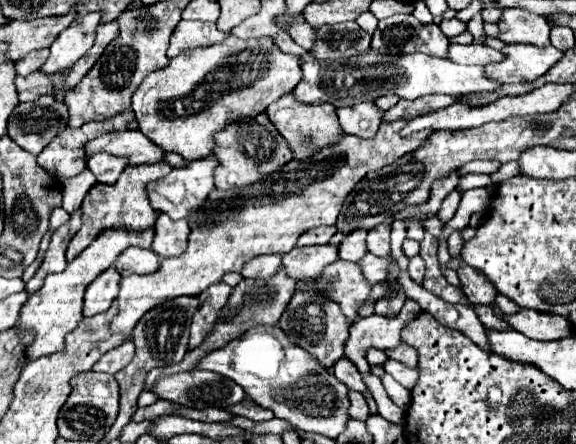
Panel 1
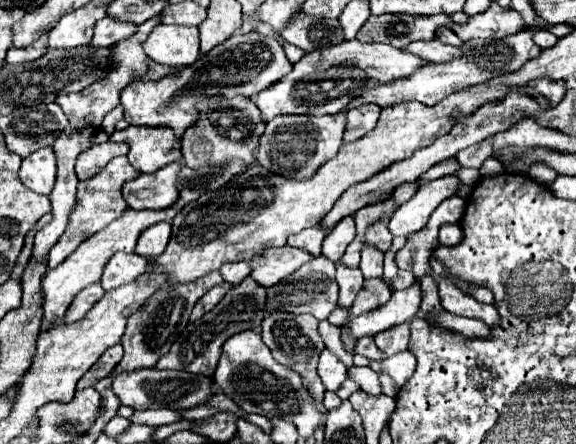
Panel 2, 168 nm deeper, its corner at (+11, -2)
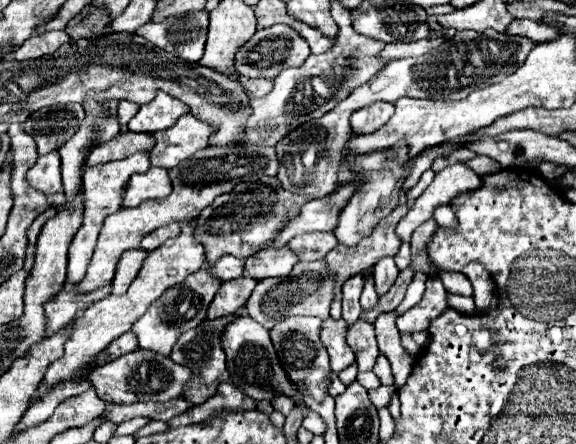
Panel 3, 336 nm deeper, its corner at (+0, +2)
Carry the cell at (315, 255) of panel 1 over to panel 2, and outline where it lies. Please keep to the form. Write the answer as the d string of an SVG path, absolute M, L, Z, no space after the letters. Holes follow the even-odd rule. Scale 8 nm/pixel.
M291 246L281 248L267 248L261 254L253 256L251 264L251 278L257 280L257 284L269 288L283 280L285 276L293 274L301 264L313 260L305 250L297 250Z

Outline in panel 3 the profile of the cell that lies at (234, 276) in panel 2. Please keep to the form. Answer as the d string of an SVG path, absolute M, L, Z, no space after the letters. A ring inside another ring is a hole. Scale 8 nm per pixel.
M222 256L216 264L206 264L208 272L220 280L232 280L238 276L244 276L244 260L234 258L234 256Z

